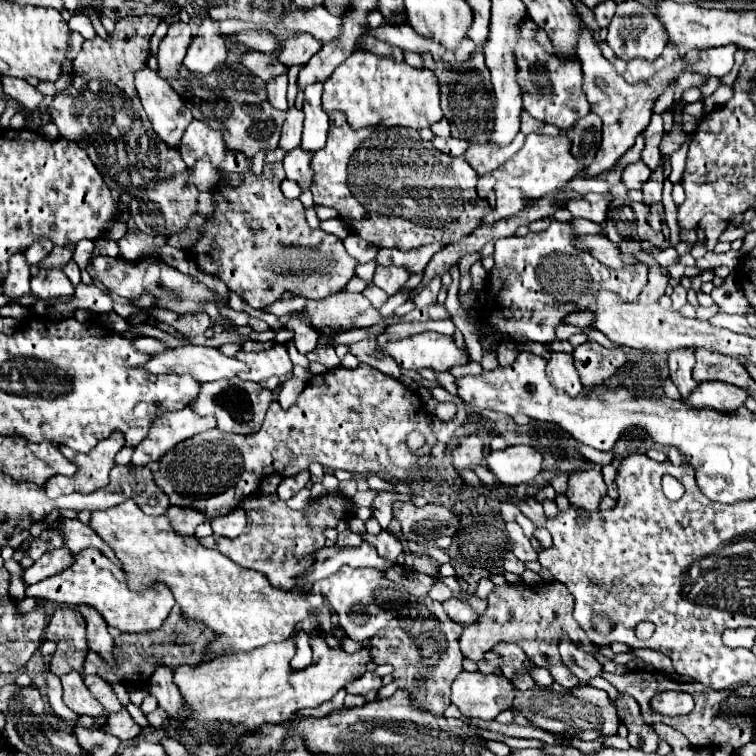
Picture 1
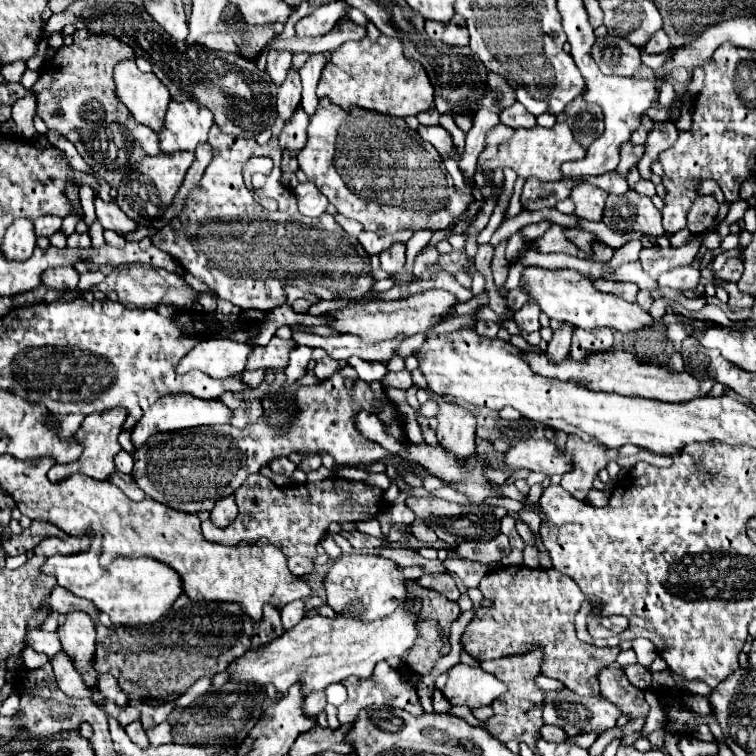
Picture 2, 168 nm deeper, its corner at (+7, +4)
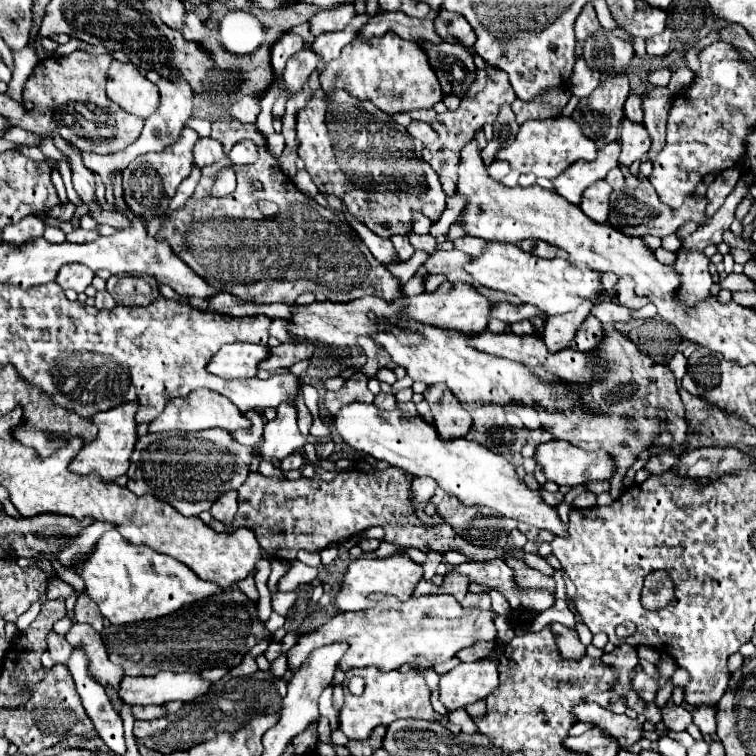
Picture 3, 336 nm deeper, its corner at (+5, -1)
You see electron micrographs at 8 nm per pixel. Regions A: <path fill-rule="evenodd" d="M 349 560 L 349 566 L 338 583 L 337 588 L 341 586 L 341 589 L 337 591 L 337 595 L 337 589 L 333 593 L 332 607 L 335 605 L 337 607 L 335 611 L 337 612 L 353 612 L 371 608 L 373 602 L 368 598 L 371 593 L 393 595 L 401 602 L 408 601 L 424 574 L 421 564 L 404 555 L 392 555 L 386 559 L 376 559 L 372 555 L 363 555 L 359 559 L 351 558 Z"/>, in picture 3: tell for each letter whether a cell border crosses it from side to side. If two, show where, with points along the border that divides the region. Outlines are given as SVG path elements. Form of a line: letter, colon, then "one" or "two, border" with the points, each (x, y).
A: one

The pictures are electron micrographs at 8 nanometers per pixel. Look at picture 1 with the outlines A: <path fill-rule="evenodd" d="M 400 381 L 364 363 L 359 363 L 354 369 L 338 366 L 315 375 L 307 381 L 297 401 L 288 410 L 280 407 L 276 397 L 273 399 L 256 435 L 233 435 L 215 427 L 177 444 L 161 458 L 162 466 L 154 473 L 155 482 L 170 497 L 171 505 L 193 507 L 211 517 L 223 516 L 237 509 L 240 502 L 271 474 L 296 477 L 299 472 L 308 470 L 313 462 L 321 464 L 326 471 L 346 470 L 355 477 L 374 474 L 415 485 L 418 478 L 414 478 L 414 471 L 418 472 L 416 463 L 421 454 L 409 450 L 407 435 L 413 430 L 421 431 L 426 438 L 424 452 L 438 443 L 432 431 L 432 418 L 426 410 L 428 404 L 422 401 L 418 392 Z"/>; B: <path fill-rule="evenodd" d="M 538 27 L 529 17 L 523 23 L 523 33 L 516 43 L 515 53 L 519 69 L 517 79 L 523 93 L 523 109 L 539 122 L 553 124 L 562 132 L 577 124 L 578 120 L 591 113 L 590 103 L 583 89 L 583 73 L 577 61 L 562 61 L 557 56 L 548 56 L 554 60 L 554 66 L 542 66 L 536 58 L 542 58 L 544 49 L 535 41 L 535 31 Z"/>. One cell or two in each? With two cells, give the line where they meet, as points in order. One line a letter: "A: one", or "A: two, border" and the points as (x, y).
A: one
B: one

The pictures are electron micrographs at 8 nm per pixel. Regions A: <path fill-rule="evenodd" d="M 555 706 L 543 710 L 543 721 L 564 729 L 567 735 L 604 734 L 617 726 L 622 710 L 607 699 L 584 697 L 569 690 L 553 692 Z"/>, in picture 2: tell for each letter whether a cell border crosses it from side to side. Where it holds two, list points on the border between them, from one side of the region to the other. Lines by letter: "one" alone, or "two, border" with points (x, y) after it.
A: one

